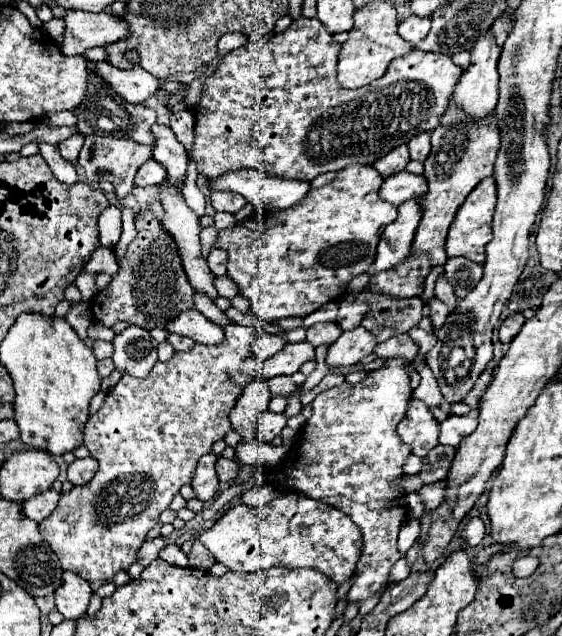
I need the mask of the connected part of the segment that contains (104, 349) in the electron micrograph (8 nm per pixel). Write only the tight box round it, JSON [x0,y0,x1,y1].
[94,340,112,360]

